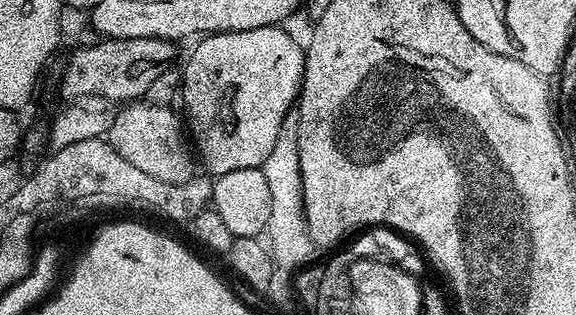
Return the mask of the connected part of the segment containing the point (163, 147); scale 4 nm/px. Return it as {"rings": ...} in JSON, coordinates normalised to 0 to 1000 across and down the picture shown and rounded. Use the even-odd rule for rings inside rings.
{"rings":[[[233,321],[212,337],[205,365],[194,368],[186,438],[201,479],[227,524],[248,537],[260,562],[292,581],[323,581],[337,565],[339,492],[330,444],[318,413],[316,381],[300,352],[259,321]],[[316,416],[316,419],[314,419]],[[330,479],[330,483],[328,483]]]}

